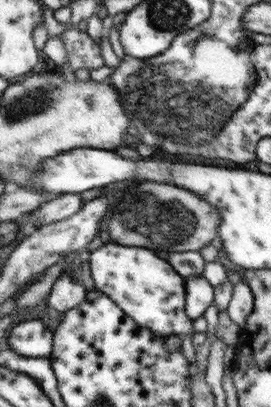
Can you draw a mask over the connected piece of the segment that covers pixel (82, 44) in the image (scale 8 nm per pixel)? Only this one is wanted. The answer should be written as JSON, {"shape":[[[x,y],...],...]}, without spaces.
{"shape":[[[71,27],[59,34],[64,45],[67,68],[72,71],[78,68],[86,70],[100,69],[102,58],[98,54],[98,44],[86,36],[86,32],[72,30]]]}

